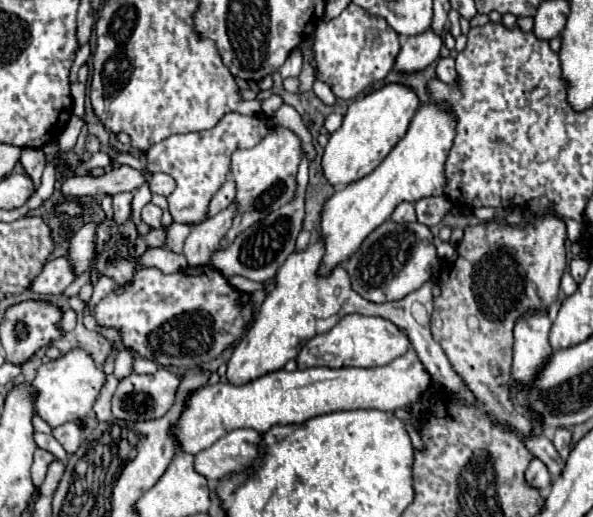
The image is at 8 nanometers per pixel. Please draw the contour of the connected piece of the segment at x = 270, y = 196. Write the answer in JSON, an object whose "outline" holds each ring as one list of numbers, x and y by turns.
{"outline":[[273,128,255,148,237,150,231,158,231,174,237,184,237,214,233,226,221,240,221,250,229,248,233,240,253,226,257,220,263,220,267,214,279,210,295,198,297,192,297,166,301,160,301,140,287,128]]}

